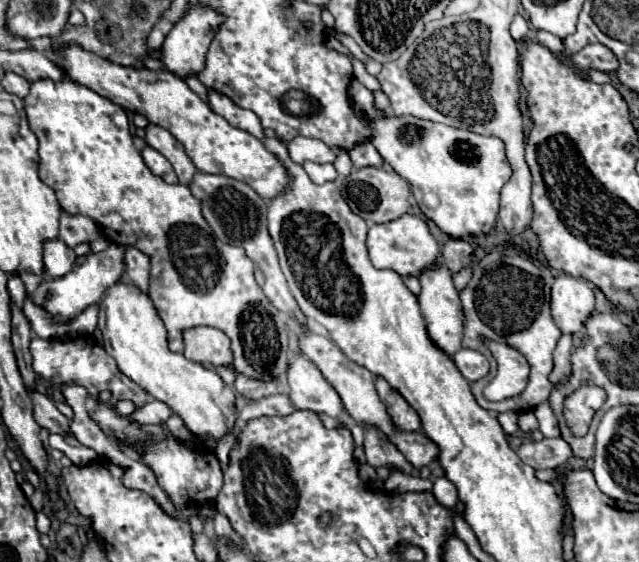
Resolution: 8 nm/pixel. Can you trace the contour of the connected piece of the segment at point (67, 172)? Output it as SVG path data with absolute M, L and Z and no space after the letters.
M72 80L34 82L30 86L30 94L24 98L24 110L30 130L40 142L40 178L56 192L62 210L68 214L90 216L96 224L100 224L106 238L126 246L136 246L150 256L152 266L148 296L168 330L170 350L184 350L182 330L214 326L232 340L236 372L258 380L284 378L288 368L286 318L270 304L262 288L256 284L254 262L246 256L244 248L224 244L212 234L200 212L200 200L196 200L188 188L182 188L182 184L166 184L160 176L154 176L146 168L140 152L134 148L124 110Z

